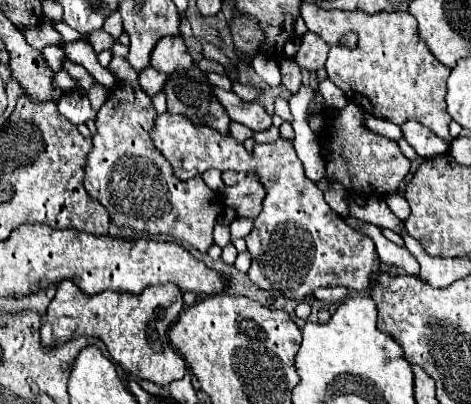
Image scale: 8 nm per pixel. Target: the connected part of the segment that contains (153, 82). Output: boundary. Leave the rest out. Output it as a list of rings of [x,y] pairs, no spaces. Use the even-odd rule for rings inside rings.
[[[145,67],[145,69],[139,71],[139,87],[141,87],[149,97],[153,97],[155,93],[161,91],[163,79],[167,79],[167,75],[163,75],[161,71],[157,71],[157,69],[153,69],[153,67]]]

